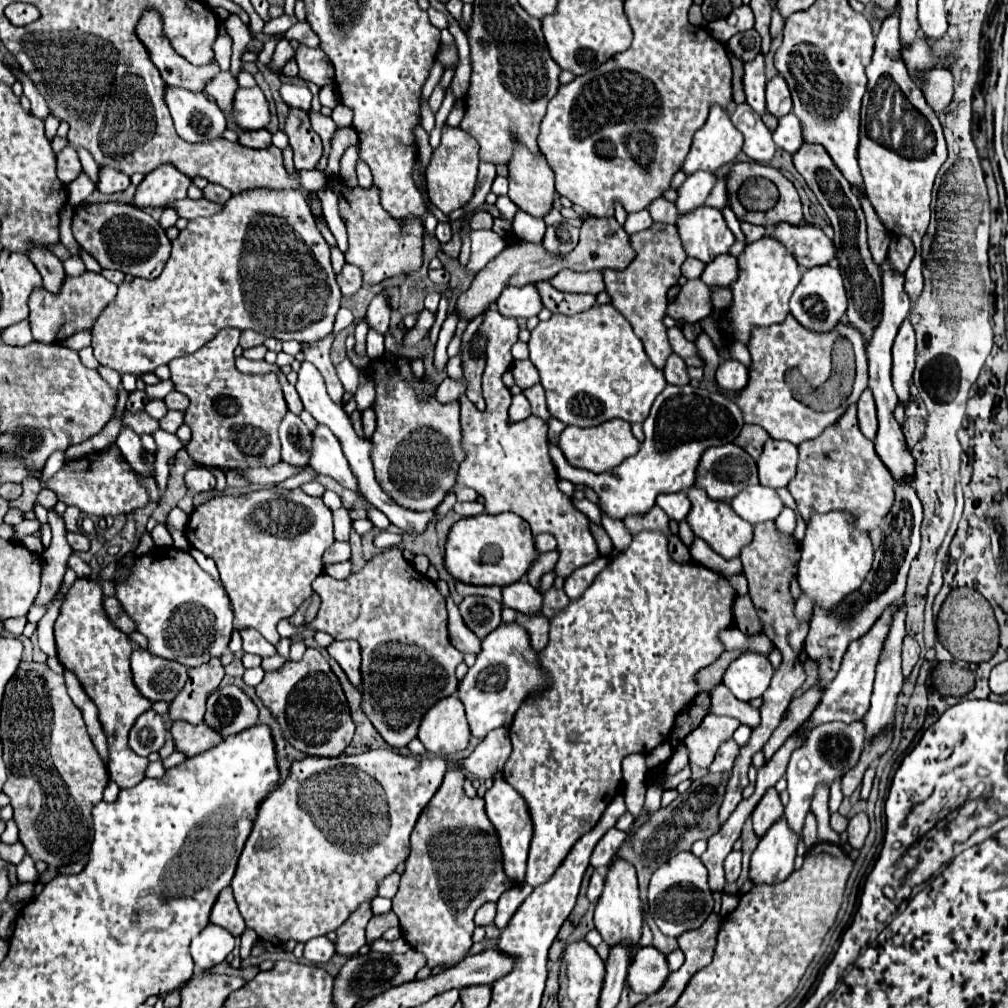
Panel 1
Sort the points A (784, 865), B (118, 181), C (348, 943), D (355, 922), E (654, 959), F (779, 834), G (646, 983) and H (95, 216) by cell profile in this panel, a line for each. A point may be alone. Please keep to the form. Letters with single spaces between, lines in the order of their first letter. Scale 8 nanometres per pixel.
A F
B
C D
E G
H

